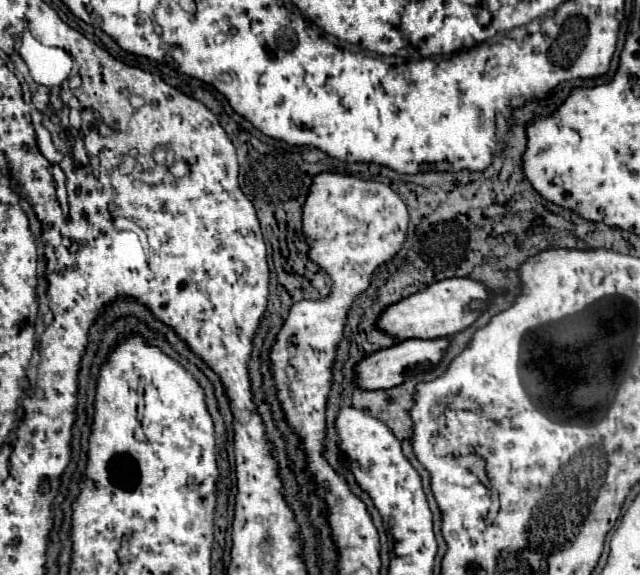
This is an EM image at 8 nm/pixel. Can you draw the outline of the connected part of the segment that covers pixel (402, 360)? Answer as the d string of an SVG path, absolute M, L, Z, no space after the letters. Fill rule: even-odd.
M439 337L439 339L407 339L401 341L389 349L377 351L371 357L365 357L355 367L355 383L361 385L361 389L389 389L395 385L401 385L407 375L415 375L413 365L421 361L431 361L433 365L439 365L443 359L443 353L451 345L451 337Z

